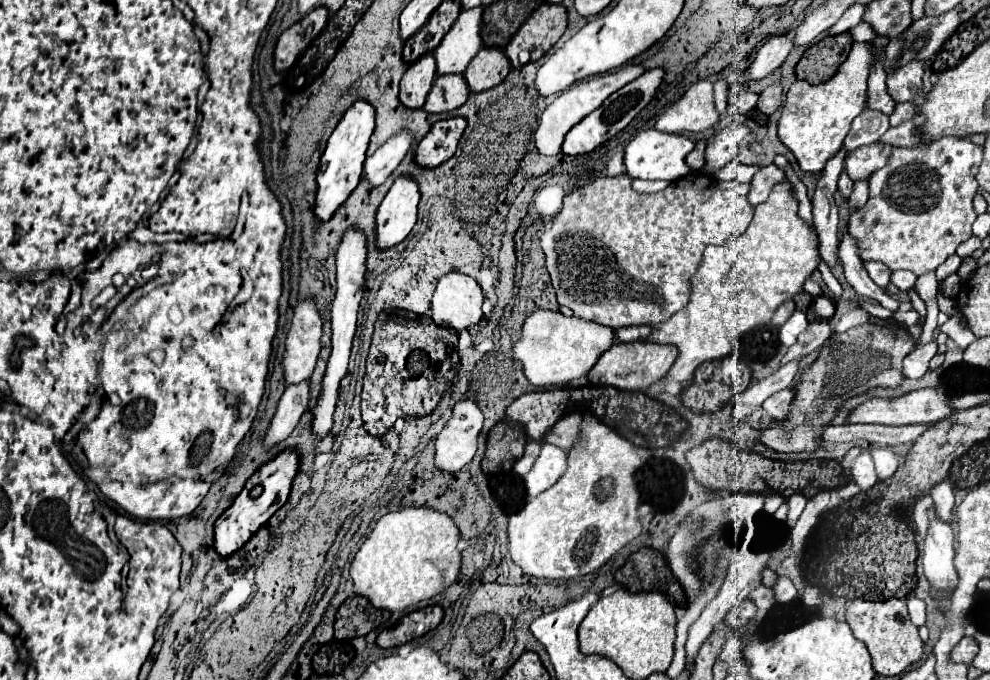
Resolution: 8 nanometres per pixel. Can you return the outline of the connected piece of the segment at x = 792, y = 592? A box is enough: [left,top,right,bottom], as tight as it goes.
[772,576,798,604]

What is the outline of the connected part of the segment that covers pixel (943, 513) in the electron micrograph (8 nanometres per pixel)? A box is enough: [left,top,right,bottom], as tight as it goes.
[930,482,954,522]

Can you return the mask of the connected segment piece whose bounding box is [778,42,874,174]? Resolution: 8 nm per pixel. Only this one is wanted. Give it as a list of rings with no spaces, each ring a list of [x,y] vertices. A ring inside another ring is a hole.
[[[854,42],[846,62],[840,66],[834,78],[816,86],[804,80],[796,80],[790,86],[778,122],[778,138],[786,148],[792,150],[804,172],[816,174],[822,170],[822,166],[826,166],[828,158],[836,154],[838,146],[842,146],[850,130],[850,122],[866,108],[866,78],[872,62],[872,44]]]

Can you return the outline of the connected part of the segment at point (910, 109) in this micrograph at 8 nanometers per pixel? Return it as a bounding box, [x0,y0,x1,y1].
[890,102,916,126]

